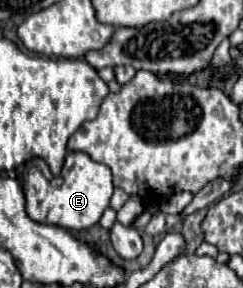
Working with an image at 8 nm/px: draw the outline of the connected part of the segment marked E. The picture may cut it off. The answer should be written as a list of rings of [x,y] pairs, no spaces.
[[[69,152],[59,176],[53,176],[47,162],[33,158],[25,164],[23,172],[23,192],[27,200],[27,214],[35,222],[55,224],[65,230],[85,230],[99,222],[103,210],[109,206],[113,194],[111,170],[107,166],[87,158],[83,152]]]

